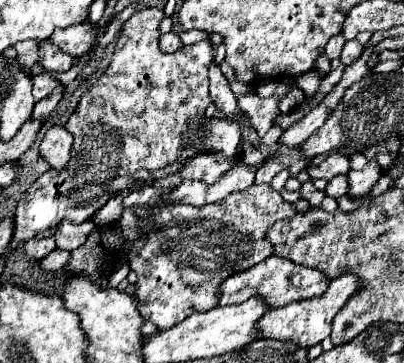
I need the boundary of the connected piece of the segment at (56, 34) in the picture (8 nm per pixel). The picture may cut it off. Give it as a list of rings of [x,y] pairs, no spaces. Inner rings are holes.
[[[76,24],[76,26],[68,26],[68,28],[56,28],[52,32],[52,36],[48,38],[52,44],[60,46],[66,54],[70,56],[82,56],[84,52],[88,52],[94,42],[96,42],[96,32],[92,30],[92,26],[86,24]]]

